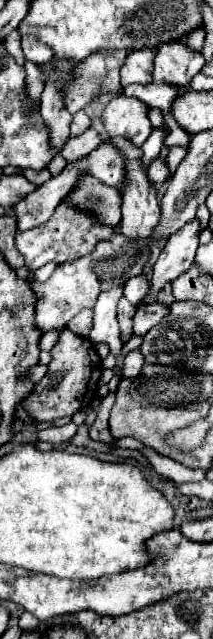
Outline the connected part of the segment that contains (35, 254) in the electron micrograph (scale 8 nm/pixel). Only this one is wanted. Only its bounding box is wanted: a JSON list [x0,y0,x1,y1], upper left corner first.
[16,203,114,283]

